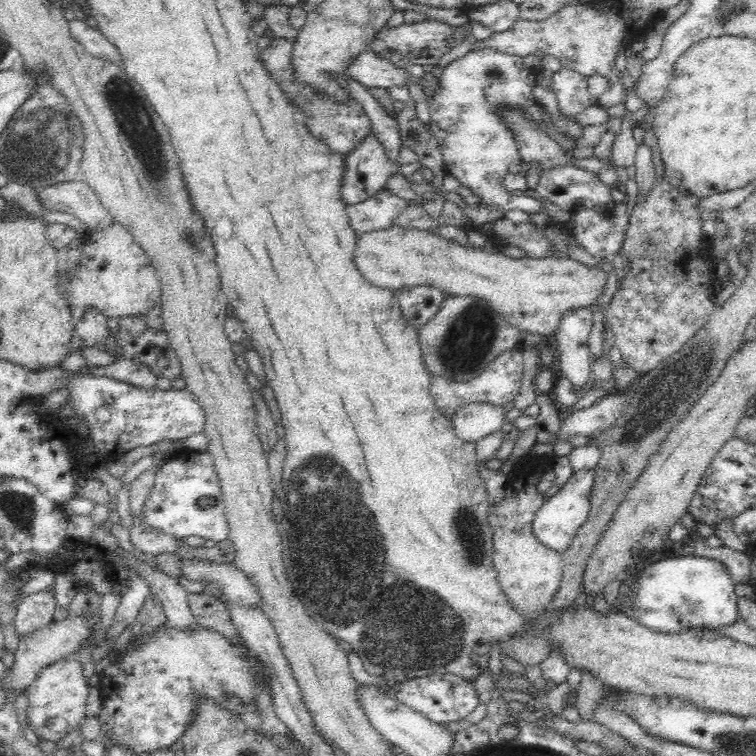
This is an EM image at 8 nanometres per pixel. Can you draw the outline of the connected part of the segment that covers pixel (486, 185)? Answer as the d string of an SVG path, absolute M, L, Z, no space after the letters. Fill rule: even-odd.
M494 49L469 51L462 58L450 62L440 72L438 92L434 94L430 101L429 112L430 119L428 128L438 141L441 153L443 154L443 163L445 172L453 176L460 182L462 187L470 189L472 195L477 196L480 205L491 206L502 212L510 210L522 210L528 214L542 214L546 208L540 199L535 197L518 197L510 192L504 185L504 178L508 174L508 166L512 163L519 163L521 156L517 147L514 135L504 126L501 118L497 117L495 108L500 104L514 105L522 107L522 111L530 117L534 117L538 124L541 118L549 118L549 114L542 114L542 105L537 101L532 93L532 88L536 87L534 78L536 71L526 67L524 60L514 54L503 54Z

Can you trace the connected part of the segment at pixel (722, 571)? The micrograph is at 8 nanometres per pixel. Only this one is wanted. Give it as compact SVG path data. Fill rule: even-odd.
M664 555L658 556L655 562L648 566L640 576L638 580L634 582L634 604L624 605L622 612L638 619L640 623L646 625L646 627L666 633L673 633L684 629L702 629L723 627L733 623L739 618L737 613L737 596L734 593L734 586L736 582L732 578L732 575L728 573L728 567L720 560L716 560L712 557L687 555L671 556Z

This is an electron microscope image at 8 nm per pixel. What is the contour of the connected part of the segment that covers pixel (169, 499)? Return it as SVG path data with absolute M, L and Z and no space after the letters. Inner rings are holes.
M185 448L171 455L174 458L167 460L156 473L154 486L144 502L145 524L181 539L194 535L215 542L227 540L229 523L223 504L222 485L211 454L208 451L196 452ZM200 495L214 496L216 506L210 510L200 510L196 504L197 496Z

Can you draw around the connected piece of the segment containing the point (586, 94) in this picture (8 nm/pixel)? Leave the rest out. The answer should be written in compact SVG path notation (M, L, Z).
M561 66L557 72L553 72L550 90L553 91L558 108L563 115L578 118L582 116L584 110L597 104L597 100L592 102L588 77L568 66Z

